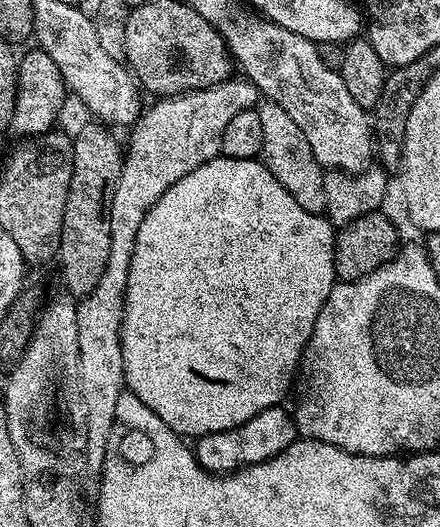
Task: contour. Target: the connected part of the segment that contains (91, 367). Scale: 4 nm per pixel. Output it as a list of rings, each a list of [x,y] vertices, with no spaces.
[[[230,77],[224,83],[219,83],[213,87],[207,87],[201,91],[188,91],[185,95],[169,95],[167,97],[160,97],[155,100],[156,103],[152,108],[145,110],[141,114],[140,118],[136,120],[134,126],[131,128],[132,136],[128,139],[128,147],[126,143],[126,150],[122,155],[122,162],[120,164],[120,176],[118,177],[118,185],[114,189],[114,201],[110,201],[110,257],[106,257],[106,269],[102,269],[102,277],[98,277],[98,285],[94,285],[94,289],[89,293],[89,295],[83,296],[76,303],[76,316],[78,317],[78,373],[76,374],[76,379],[80,383],[80,392],[82,393],[82,401],[86,405],[86,441],[88,442],[88,457],[86,460],[86,471],[89,476],[96,477],[101,474],[104,470],[104,455],[108,452],[108,442],[110,441],[110,433],[114,429],[114,421],[116,420],[116,410],[118,409],[118,397],[126,389],[126,384],[124,382],[124,366],[122,365],[122,345],[120,344],[120,330],[122,329],[122,321],[124,320],[124,298],[126,297],[126,281],[130,277],[130,257],[134,257],[134,245],[136,244],[136,238],[138,237],[138,225],[142,225],[142,217],[146,217],[146,213],[150,213],[150,209],[154,205],[154,201],[158,201],[158,197],[162,197],[162,193],[166,193],[166,189],[170,189],[170,185],[174,185],[174,181],[182,181],[182,177],[186,177],[186,173],[194,173],[194,169],[198,169],[198,165],[206,165],[206,161],[217,158],[222,152],[222,133],[226,133],[226,125],[230,125],[231,119],[236,116],[237,113],[242,113],[243,111],[251,111],[261,102],[262,96],[259,89],[248,79],[243,77]]]

